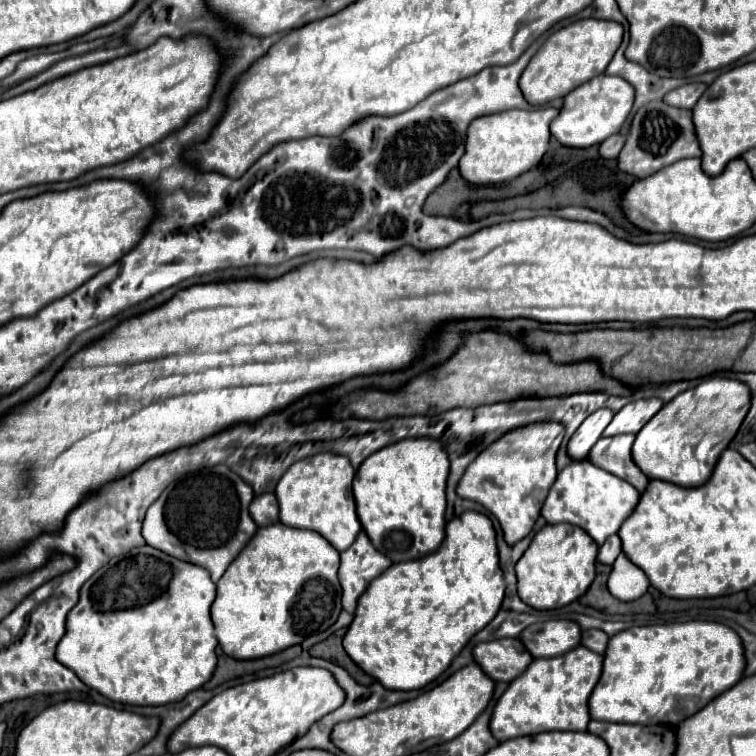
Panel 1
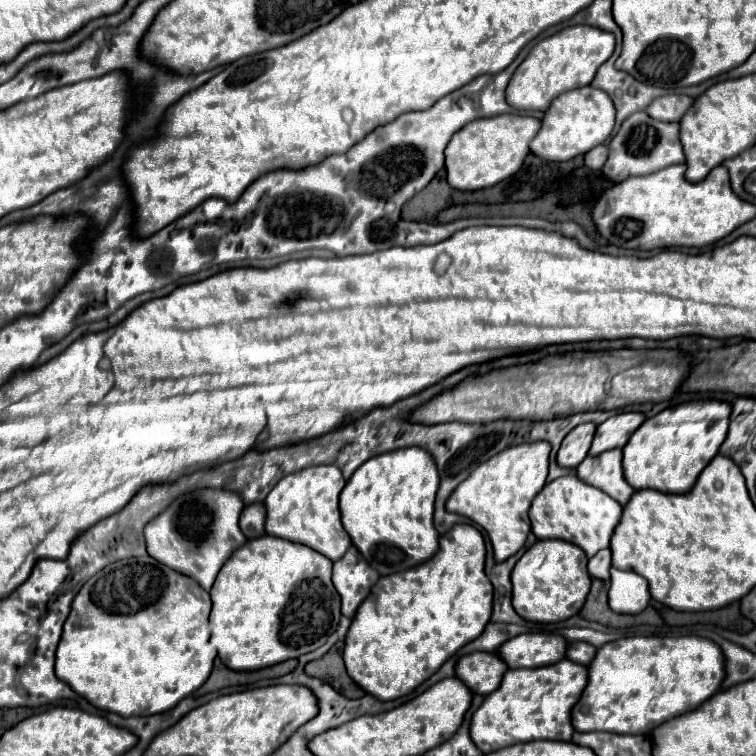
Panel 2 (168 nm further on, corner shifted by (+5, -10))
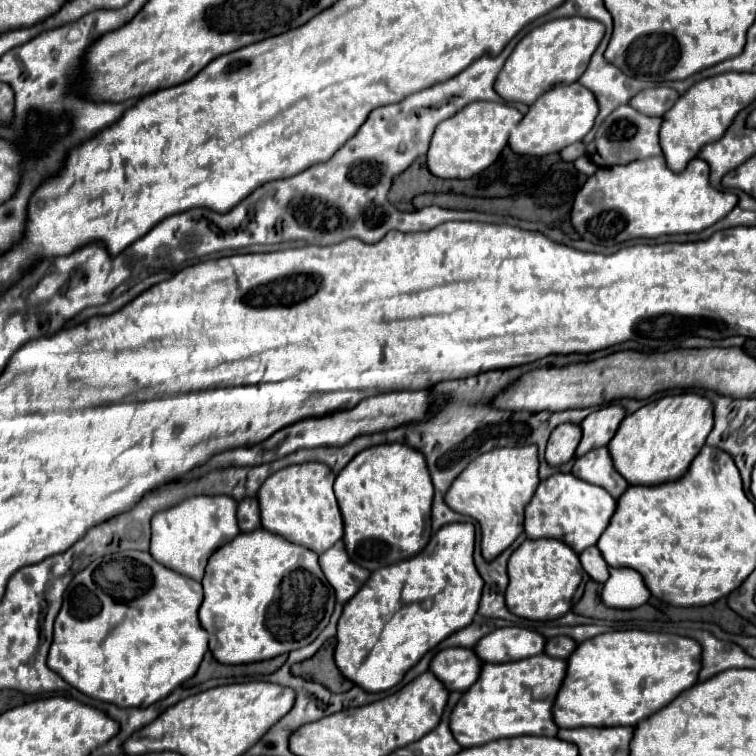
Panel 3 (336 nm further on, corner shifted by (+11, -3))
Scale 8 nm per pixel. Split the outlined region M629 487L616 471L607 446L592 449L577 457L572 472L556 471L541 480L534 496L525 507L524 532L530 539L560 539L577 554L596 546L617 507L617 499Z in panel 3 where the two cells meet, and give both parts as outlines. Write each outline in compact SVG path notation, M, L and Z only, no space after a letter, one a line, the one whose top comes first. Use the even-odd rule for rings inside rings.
M607 446L592 449L585 455L577 457L572 473L580 480L598 485L606 490L614 500L620 498L629 487L626 479L614 468Z
M556 471L538 484L525 507L523 528L530 539L560 539L579 554L588 547L596 546L616 507L617 500L598 485L580 480L572 472Z

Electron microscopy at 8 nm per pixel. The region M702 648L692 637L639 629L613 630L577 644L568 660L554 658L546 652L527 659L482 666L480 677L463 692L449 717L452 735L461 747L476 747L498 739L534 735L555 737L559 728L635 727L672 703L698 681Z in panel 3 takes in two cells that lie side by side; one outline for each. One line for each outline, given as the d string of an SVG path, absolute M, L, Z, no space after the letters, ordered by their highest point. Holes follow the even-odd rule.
M634 628L628 631L613 630L587 639L577 644L575 651L568 657L566 677L552 706L554 721L558 728L635 727L699 683L701 653L700 643L694 638L671 632L654 633Z
M546 652L506 663L485 662L478 681L463 692L451 712L452 735L463 748L521 735L557 736L559 728L552 715L552 706L567 668L567 660L546 655Z

